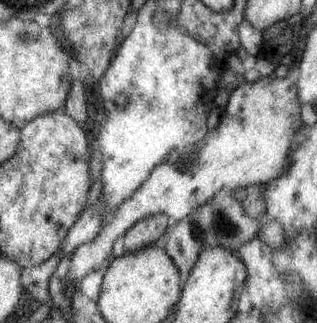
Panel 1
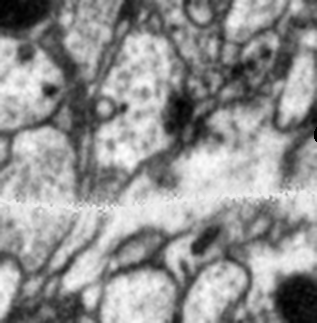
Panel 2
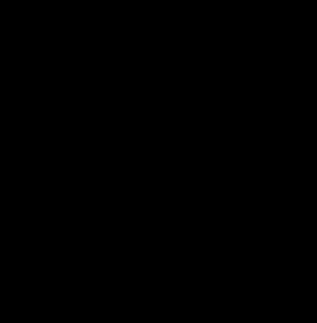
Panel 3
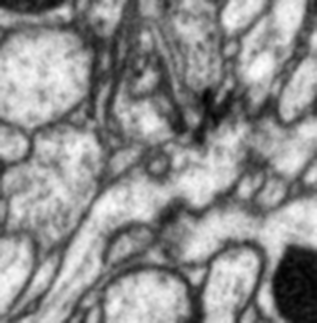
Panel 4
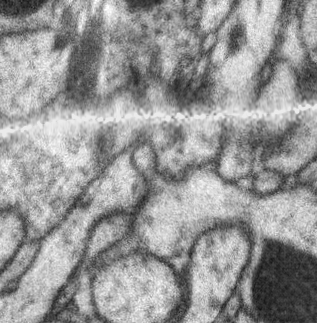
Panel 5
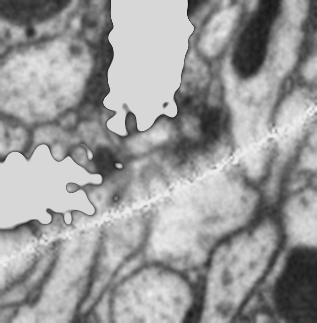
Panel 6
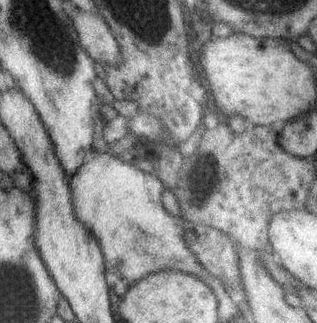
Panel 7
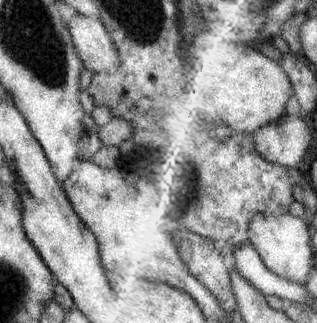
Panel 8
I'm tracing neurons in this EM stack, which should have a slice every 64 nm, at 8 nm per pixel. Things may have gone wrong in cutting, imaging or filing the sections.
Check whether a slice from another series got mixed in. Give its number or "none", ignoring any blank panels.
none

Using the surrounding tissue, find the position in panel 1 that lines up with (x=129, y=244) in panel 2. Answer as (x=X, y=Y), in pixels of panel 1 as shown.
(x=132, y=233)

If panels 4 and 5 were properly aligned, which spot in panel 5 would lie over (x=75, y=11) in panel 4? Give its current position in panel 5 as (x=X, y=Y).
(x=55, y=10)

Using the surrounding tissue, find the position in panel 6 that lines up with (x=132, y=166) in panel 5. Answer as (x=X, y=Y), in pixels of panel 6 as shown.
(x=143, y=183)

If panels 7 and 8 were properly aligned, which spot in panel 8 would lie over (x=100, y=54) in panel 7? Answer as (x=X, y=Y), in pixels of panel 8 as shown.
(x=86, y=51)

